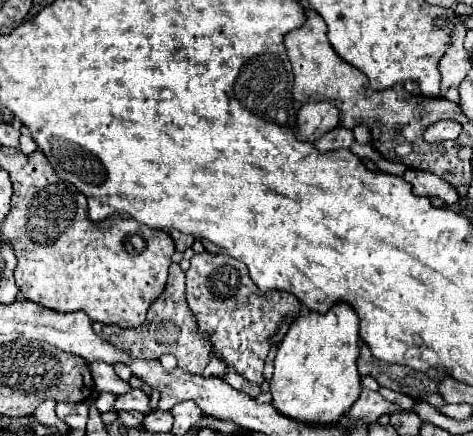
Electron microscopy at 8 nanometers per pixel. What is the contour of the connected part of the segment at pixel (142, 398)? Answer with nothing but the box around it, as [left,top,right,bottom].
[112,389,150,413]

